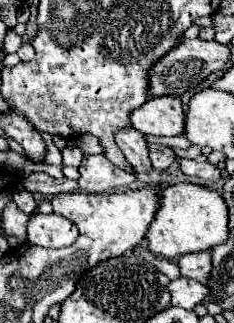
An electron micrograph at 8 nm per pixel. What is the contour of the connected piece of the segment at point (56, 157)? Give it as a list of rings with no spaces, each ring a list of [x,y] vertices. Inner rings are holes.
[[[36,130],[46,142],[47,153],[46,163],[51,165],[62,165],[62,155],[60,150],[54,145],[52,136],[48,133]]]

